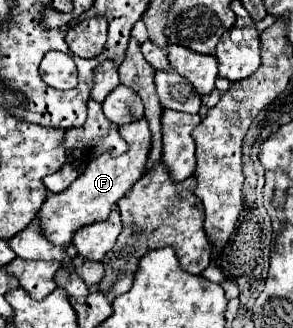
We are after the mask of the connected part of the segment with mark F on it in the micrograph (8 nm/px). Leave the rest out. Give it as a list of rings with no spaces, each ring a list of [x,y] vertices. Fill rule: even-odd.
[[[140,117],[132,123],[122,125],[118,131],[130,145],[130,149],[126,153],[122,153],[118,157],[112,157],[110,153],[102,153],[100,157],[96,157],[88,163],[86,171],[68,189],[64,189],[62,193],[50,195],[44,201],[44,205],[38,213],[38,219],[40,219],[42,231],[48,235],[48,239],[52,243],[66,247],[72,241],[72,233],[76,229],[80,229],[88,223],[94,223],[94,221],[108,219],[116,201],[120,197],[124,197],[126,191],[144,175],[146,161],[148,161],[148,155],[152,149],[152,133],[148,129],[146,117]]]

